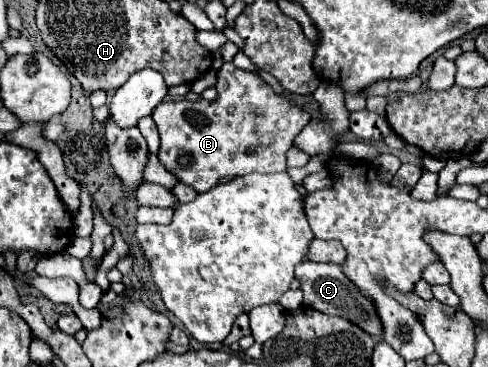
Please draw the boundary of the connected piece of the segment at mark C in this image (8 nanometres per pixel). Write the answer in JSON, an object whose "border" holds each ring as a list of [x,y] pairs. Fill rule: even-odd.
{"border":[[[303,261],[301,265],[295,267],[295,277],[301,283],[301,289],[305,293],[303,305],[317,309],[321,313],[327,315],[339,315],[345,317],[347,321],[355,323],[357,327],[361,327],[365,333],[369,333],[371,337],[379,337],[383,335],[383,323],[379,319],[379,313],[375,309],[375,303],[363,295],[357,285],[351,283],[351,279],[347,275],[343,275],[339,265],[331,265],[331,263],[313,263],[313,261]]]}

